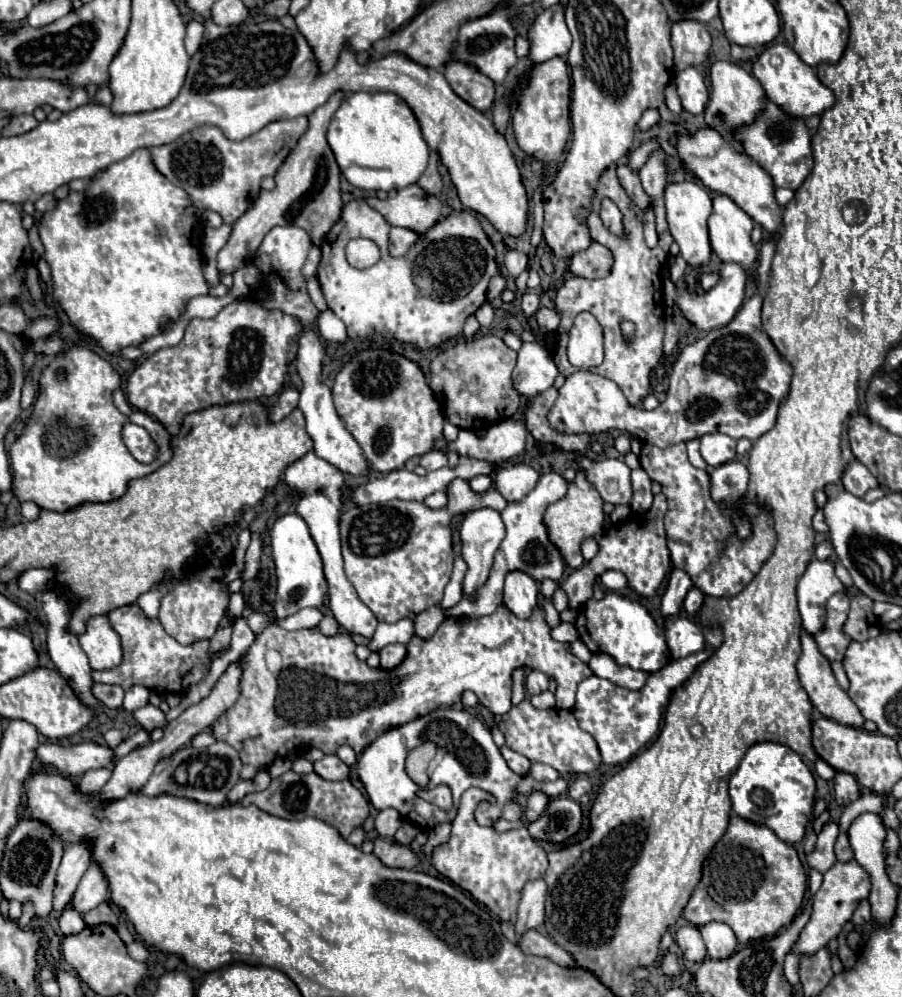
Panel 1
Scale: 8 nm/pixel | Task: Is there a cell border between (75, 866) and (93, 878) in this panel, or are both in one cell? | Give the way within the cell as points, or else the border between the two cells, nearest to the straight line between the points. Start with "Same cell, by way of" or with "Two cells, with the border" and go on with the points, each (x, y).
Two cells, with the border (70, 905), (84, 873), (86, 873), (88, 867), (93, 862)

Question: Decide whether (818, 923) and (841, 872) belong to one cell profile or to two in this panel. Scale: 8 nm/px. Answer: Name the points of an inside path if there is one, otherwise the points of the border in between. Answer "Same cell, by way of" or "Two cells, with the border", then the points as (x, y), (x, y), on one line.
Same cell, by way of (829, 899)

